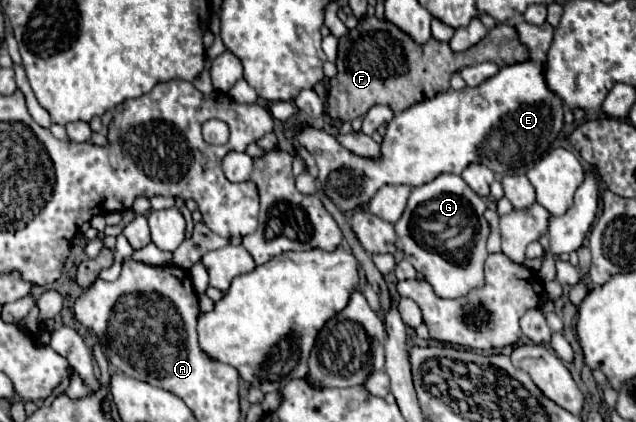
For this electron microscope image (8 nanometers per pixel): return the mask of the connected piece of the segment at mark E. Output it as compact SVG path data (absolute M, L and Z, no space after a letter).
M533 60L505 66L483 82L477 88L465 86L461 92L459 90L447 90L441 92L425 102L413 104L411 108L399 112L389 124L387 132L381 142L381 156L379 158L361 158L349 150L345 150L329 132L319 130L319 128L303 128L297 134L299 144L303 144L315 158L319 174L317 174L317 186L323 190L323 194L337 204L341 212L355 210L363 204L367 204L375 192L385 186L385 184L407 184L407 186L421 186L425 182L431 182L439 174L461 174L467 164L479 162L489 166L493 172L503 174L521 166L529 166L539 162L547 152L551 142L557 138L557 134L563 128L563 102L557 98L545 84L543 78L543 64L537 64Z

